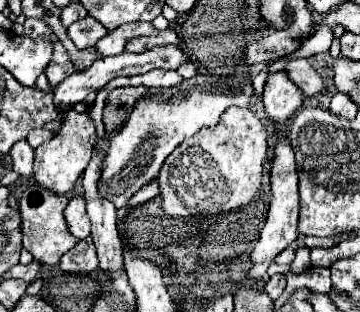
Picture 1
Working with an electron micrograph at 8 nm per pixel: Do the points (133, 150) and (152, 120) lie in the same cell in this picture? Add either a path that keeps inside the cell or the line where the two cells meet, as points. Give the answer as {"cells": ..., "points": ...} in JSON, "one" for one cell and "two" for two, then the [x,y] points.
{"cells":"one","points":[[136,132]]}

